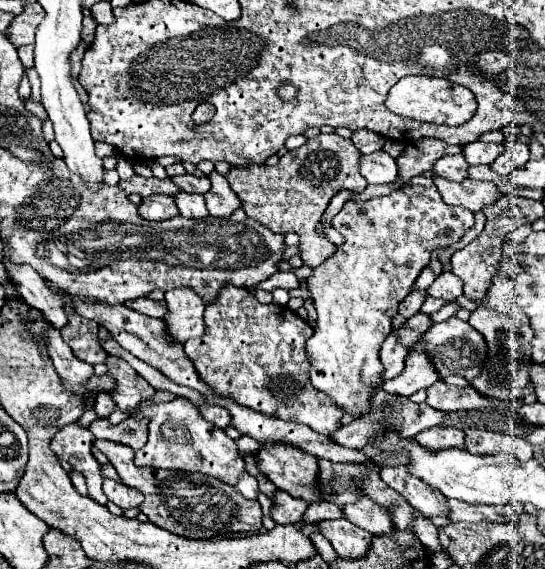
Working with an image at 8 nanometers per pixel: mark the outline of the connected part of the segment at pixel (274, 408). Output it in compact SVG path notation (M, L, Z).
M225 284L219 290L219 296L205 306L205 326L207 330L201 338L191 338L185 342L185 354L193 362L199 378L217 396L231 398L233 402L271 418L307 424L319 434L331 436L341 428L341 418L345 412L325 392L311 386L309 380L311 360L307 358L305 340L313 334L313 328L291 308L279 304L261 304L247 288Z

